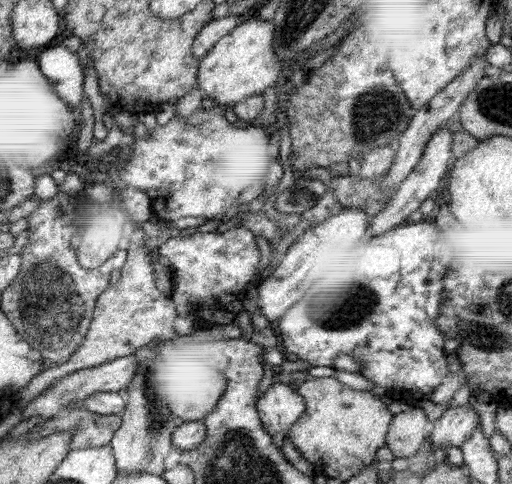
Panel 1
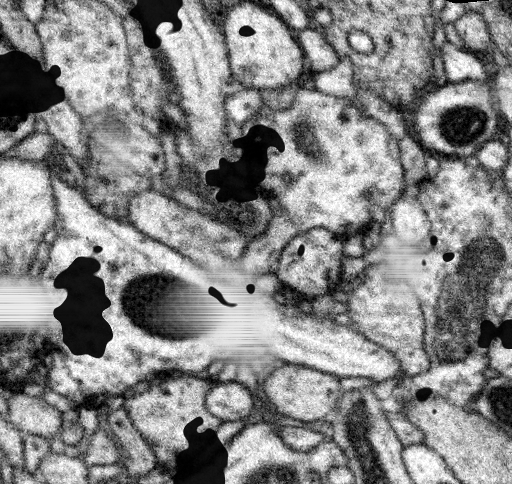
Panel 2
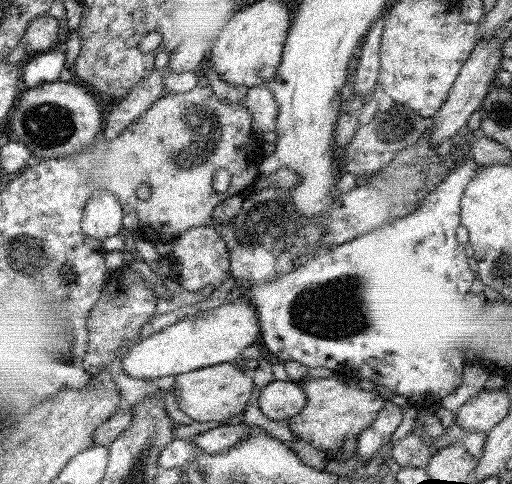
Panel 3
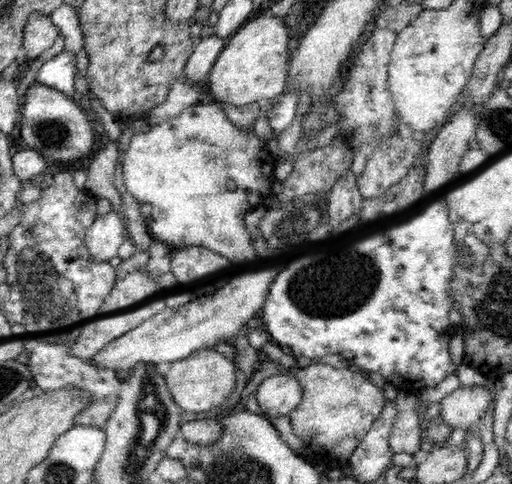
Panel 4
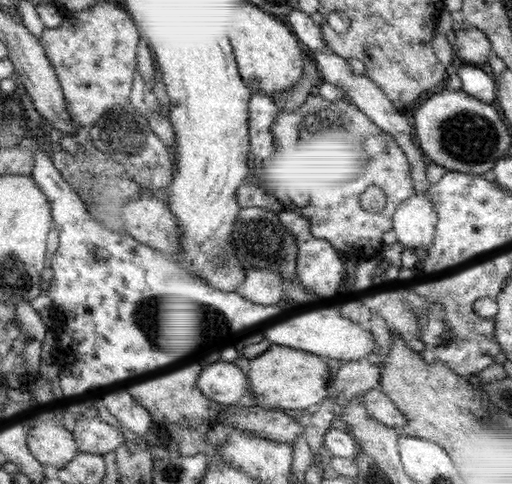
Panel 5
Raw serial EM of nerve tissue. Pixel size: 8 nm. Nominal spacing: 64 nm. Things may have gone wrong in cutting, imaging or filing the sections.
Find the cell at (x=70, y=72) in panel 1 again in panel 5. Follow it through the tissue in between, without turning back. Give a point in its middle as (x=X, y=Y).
(x=475, y=81)

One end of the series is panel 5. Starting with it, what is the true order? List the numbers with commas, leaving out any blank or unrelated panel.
5, 3, 2, 4, 1

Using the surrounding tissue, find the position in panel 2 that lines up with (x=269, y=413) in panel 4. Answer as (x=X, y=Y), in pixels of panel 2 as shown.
(x=239, y=421)

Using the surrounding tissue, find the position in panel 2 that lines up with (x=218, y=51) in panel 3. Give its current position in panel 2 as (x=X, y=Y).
(x=293, y=51)

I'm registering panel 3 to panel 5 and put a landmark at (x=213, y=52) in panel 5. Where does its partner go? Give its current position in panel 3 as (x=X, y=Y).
(x=302, y=44)

